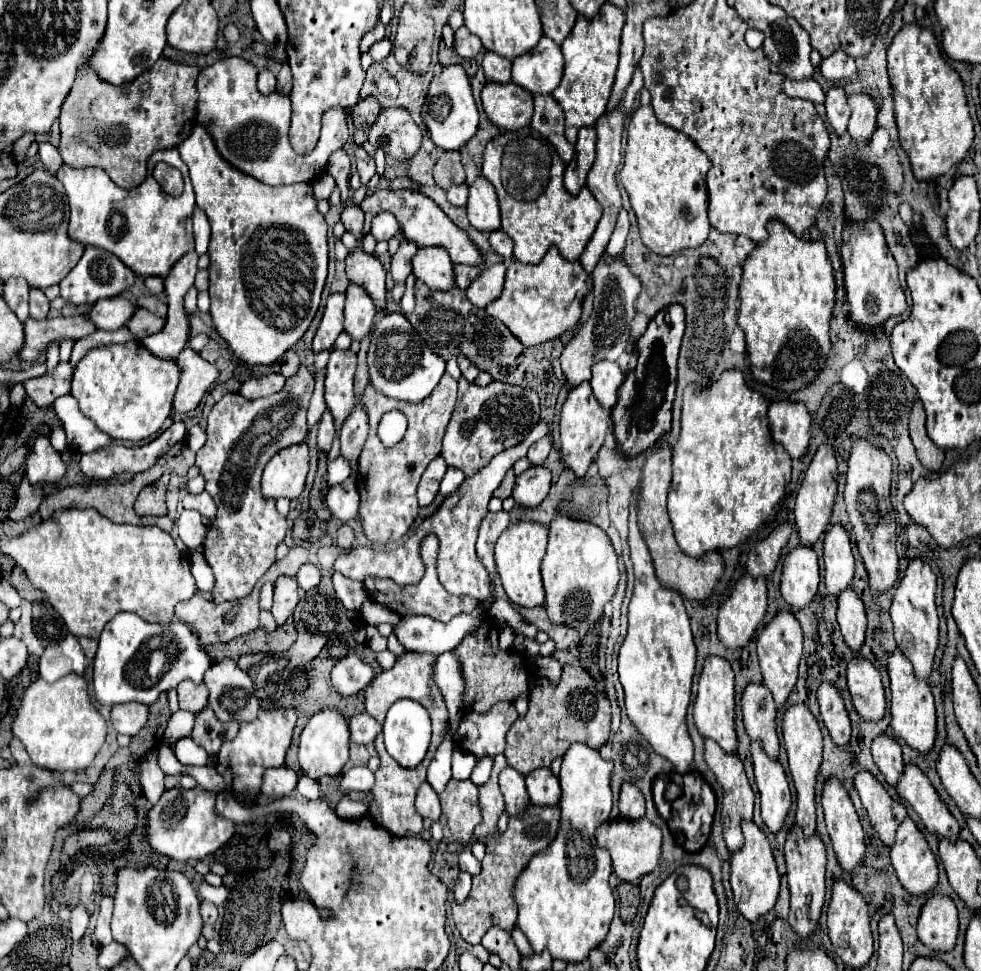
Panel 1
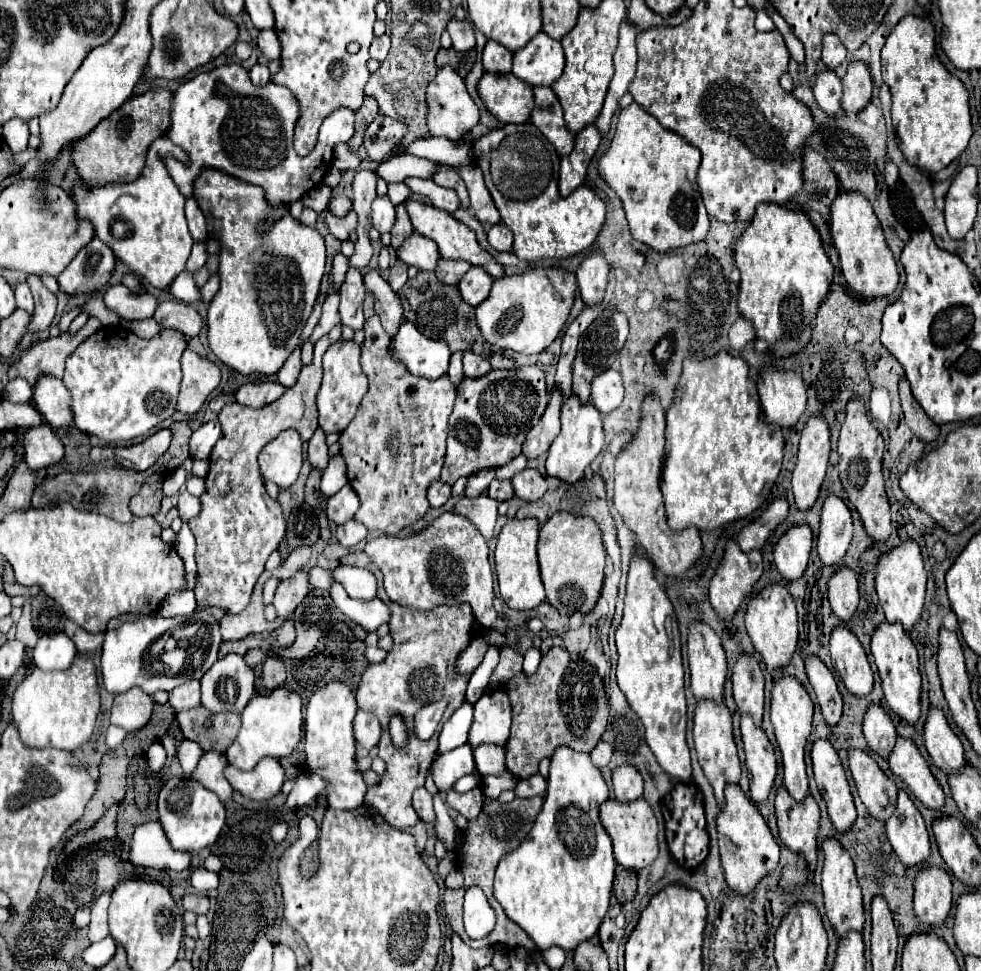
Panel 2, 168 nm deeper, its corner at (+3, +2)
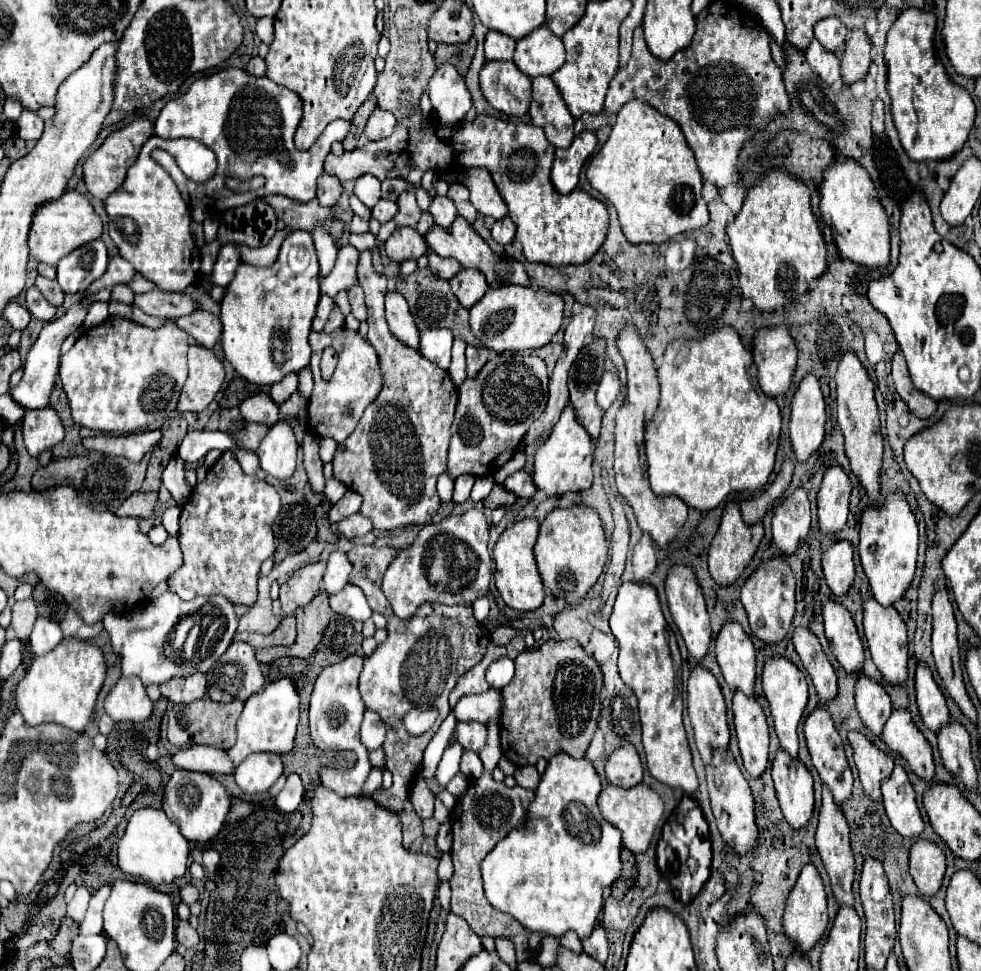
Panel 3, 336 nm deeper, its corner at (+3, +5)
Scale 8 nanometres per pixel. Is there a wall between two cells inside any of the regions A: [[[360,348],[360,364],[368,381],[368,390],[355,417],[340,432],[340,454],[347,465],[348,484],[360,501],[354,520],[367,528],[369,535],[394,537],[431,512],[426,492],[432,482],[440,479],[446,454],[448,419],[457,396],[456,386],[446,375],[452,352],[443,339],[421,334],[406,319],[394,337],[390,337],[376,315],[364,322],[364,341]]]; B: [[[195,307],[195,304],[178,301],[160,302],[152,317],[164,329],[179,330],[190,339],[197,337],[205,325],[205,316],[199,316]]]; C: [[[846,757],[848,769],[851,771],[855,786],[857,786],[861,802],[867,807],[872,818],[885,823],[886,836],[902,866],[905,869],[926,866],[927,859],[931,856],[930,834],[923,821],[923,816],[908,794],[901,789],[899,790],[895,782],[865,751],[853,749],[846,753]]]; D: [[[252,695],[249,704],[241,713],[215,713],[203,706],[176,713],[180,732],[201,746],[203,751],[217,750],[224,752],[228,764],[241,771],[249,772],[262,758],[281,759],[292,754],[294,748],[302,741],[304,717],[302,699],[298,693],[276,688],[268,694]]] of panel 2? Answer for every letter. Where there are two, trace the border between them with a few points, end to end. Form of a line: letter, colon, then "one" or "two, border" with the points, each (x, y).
A: two, border (390, 337), (390, 354), (411, 373), (427, 379), (435, 379), (440, 375), (445, 375)
B: one
C: two, border (899, 790), (895, 799), (895, 807), (885, 823)
D: two, border (240, 713), (240, 727), (225, 752)

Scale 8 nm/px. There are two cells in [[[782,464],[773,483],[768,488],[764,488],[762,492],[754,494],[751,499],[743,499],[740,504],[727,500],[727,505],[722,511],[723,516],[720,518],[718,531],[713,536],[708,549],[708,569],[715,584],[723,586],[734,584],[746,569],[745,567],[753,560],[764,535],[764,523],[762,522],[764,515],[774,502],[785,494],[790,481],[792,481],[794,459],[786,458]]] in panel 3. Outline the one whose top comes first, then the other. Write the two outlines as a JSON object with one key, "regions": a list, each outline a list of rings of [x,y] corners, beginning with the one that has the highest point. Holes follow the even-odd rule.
{"regions":[[[[786,458],[782,464],[779,473],[776,474],[777,477],[768,488],[754,494],[751,499],[743,499],[740,502],[740,511],[744,523],[754,524],[762,521],[768,509],[785,494],[790,481],[792,481],[794,459]]],[[[727,500],[727,505],[722,511],[718,531],[710,543],[708,549],[708,566],[711,578],[715,584],[723,586],[731,585],[739,579],[743,570],[753,560],[756,549],[761,543],[764,535],[763,522],[746,524],[742,519],[740,504],[736,501]]]]}

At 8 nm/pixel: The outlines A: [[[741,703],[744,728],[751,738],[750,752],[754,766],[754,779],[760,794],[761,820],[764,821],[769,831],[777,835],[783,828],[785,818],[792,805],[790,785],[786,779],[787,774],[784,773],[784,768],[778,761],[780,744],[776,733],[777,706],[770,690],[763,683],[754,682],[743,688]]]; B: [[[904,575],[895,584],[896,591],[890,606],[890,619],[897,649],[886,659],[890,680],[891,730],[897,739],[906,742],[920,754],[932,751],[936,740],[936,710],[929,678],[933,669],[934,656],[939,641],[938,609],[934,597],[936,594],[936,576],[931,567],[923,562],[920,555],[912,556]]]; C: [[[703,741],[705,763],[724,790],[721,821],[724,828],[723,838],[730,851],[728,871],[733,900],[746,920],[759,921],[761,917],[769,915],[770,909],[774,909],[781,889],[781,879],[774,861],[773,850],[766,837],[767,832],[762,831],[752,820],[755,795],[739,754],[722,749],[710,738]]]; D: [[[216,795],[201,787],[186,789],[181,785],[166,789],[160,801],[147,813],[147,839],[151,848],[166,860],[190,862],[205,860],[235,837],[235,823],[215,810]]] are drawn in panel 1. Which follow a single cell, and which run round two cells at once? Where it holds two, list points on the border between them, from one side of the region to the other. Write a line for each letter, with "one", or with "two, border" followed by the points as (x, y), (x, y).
A: two, border (751, 740), (759, 740), (764, 750), (777, 759)
B: two, border (897, 649), (909, 661), (914, 674), (928, 682)
C: two, border (751, 819), (745, 818), (740, 823), (742, 844), (740, 847), (730, 851)
D: one

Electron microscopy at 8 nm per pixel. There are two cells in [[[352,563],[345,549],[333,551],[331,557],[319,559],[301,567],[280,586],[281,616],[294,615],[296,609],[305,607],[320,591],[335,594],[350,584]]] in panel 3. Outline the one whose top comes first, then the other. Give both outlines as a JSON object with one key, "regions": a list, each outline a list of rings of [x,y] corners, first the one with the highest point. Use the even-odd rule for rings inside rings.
{"regions":[[[[345,549],[333,551],[326,557],[326,571],[322,579],[322,588],[326,594],[335,594],[350,584],[352,563],[349,562]]],[[[319,559],[309,565],[301,567],[280,586],[278,599],[281,601],[281,616],[294,615],[296,609],[305,607],[319,593],[323,591],[322,579],[326,571],[327,559]]]]}

